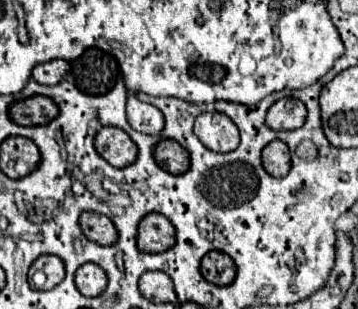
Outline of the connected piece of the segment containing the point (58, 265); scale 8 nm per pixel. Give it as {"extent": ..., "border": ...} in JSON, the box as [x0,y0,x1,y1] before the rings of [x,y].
{"extent":[29,255,65,291],"border":[[[41,255],[39,259],[33,261],[33,265],[29,267],[29,277],[35,273],[35,271],[43,271],[47,275],[47,281],[45,285],[41,287],[43,291],[47,289],[53,289],[55,285],[59,285],[65,277],[65,267],[63,267],[63,261],[55,255]]]}

